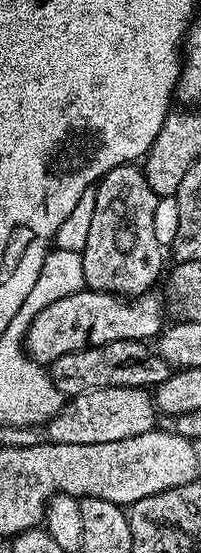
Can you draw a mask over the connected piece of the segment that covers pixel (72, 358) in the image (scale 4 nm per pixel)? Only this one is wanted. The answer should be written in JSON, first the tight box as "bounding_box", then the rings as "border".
{"bounding_box":[47,340,171,396],"border":[[[115,340],[102,346],[86,346],[83,350],[67,352],[67,356],[59,356],[59,360],[48,363],[47,373],[53,381],[54,388],[62,396],[81,394],[91,389],[120,386],[156,388],[160,382],[169,378],[171,367],[162,358],[156,356],[145,358],[145,347],[144,341],[135,340]]]}

